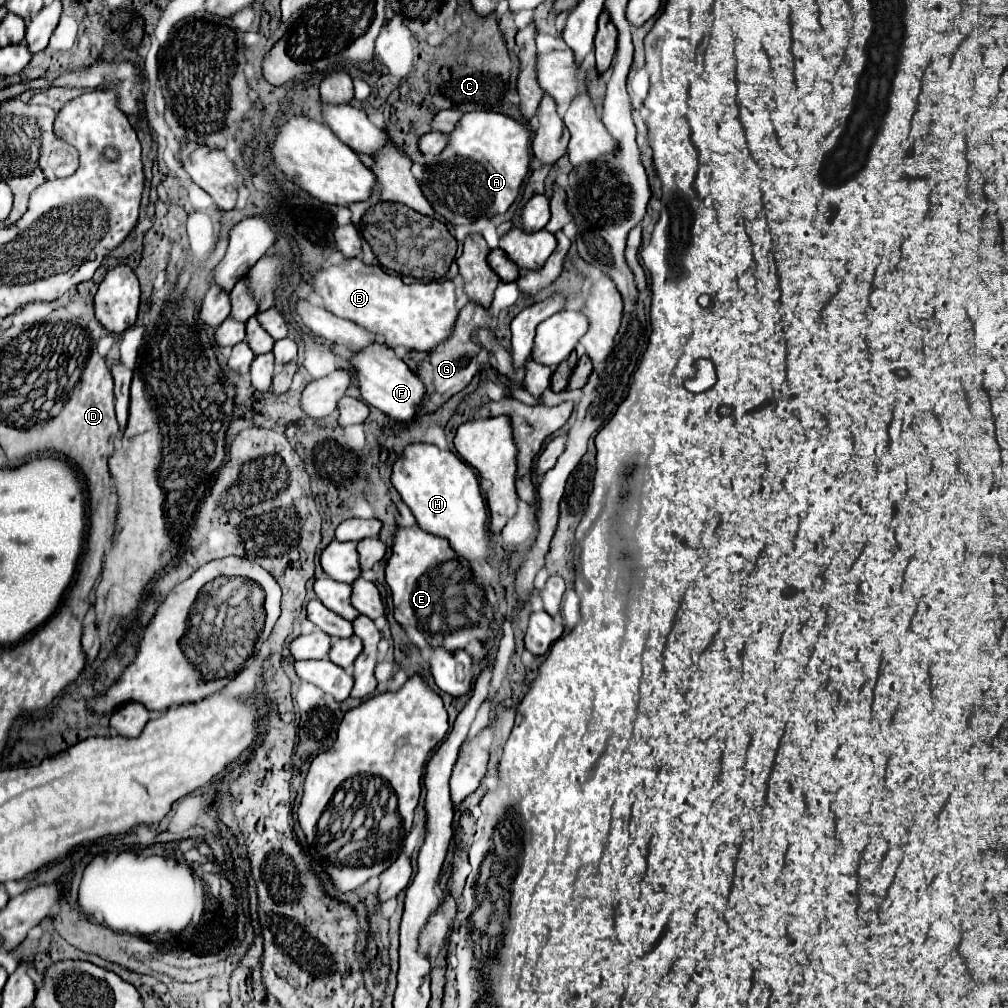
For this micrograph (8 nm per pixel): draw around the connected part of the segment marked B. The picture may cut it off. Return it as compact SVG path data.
M338 226L334 238L338 250L352 260L342 266L322 268L314 274L314 290L322 296L328 312L358 322L366 330L382 336L390 348L406 346L408 350L432 352L448 340L458 316L454 284L450 280L404 284L400 276L388 274L380 266L364 264L362 258L356 258L362 252L362 238L356 226Z

